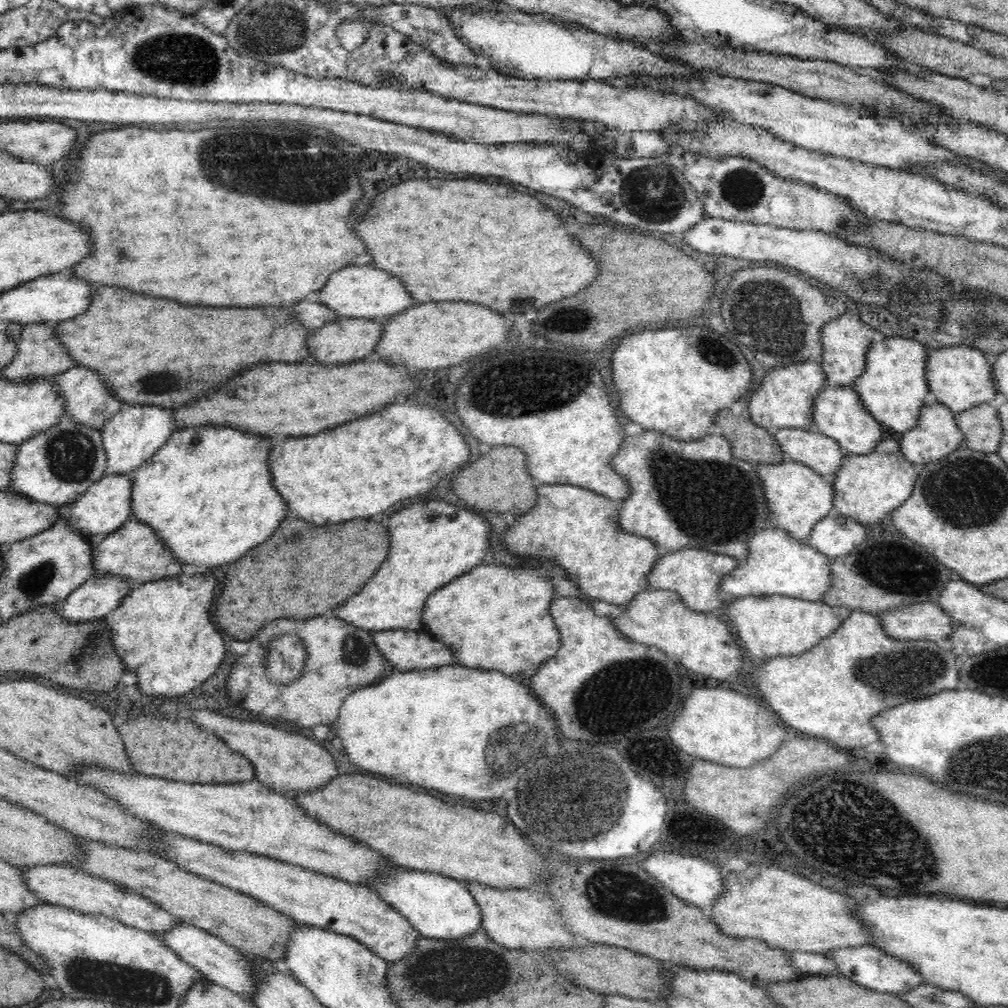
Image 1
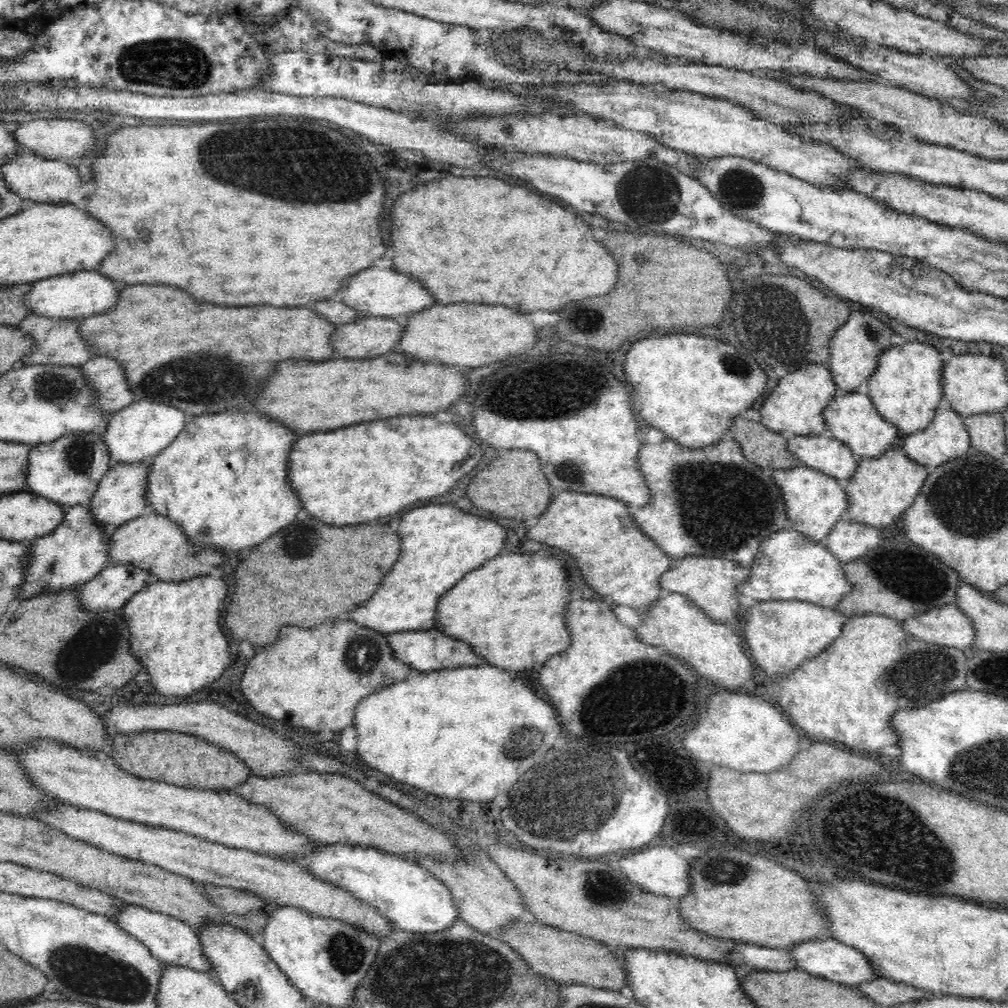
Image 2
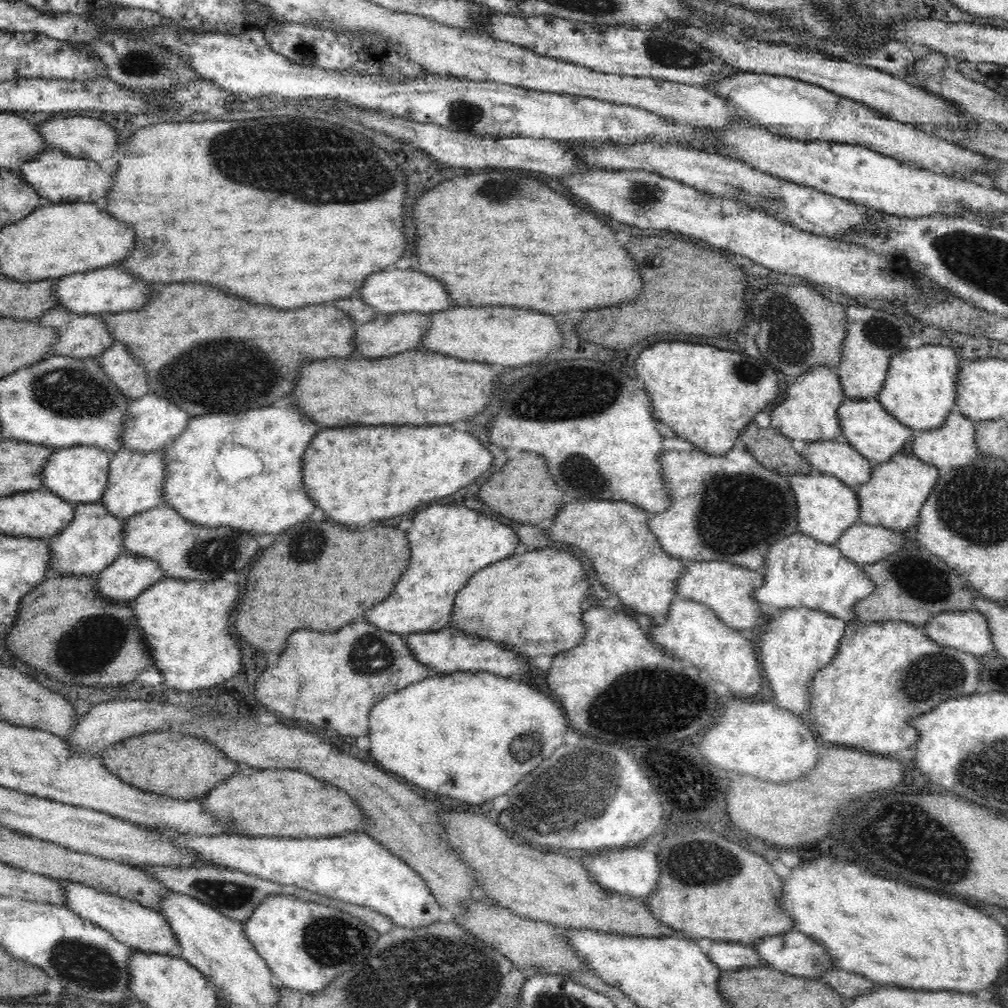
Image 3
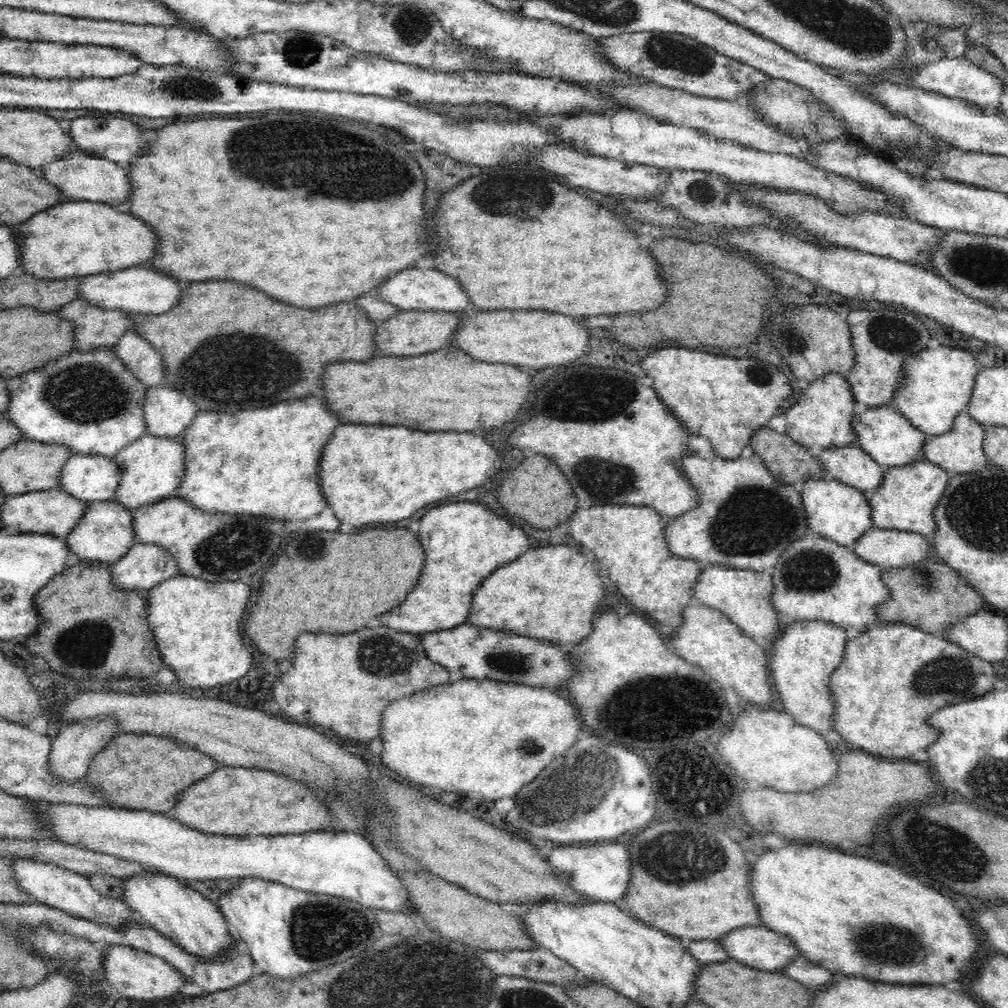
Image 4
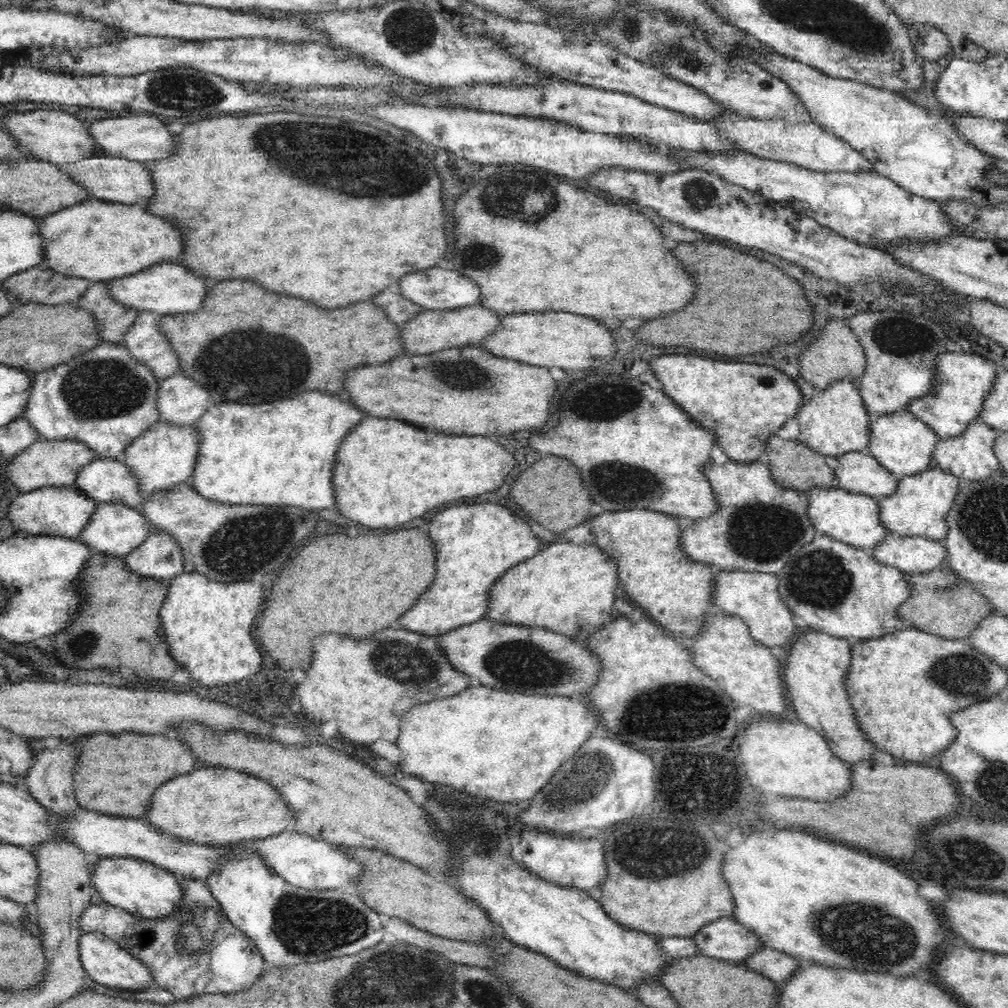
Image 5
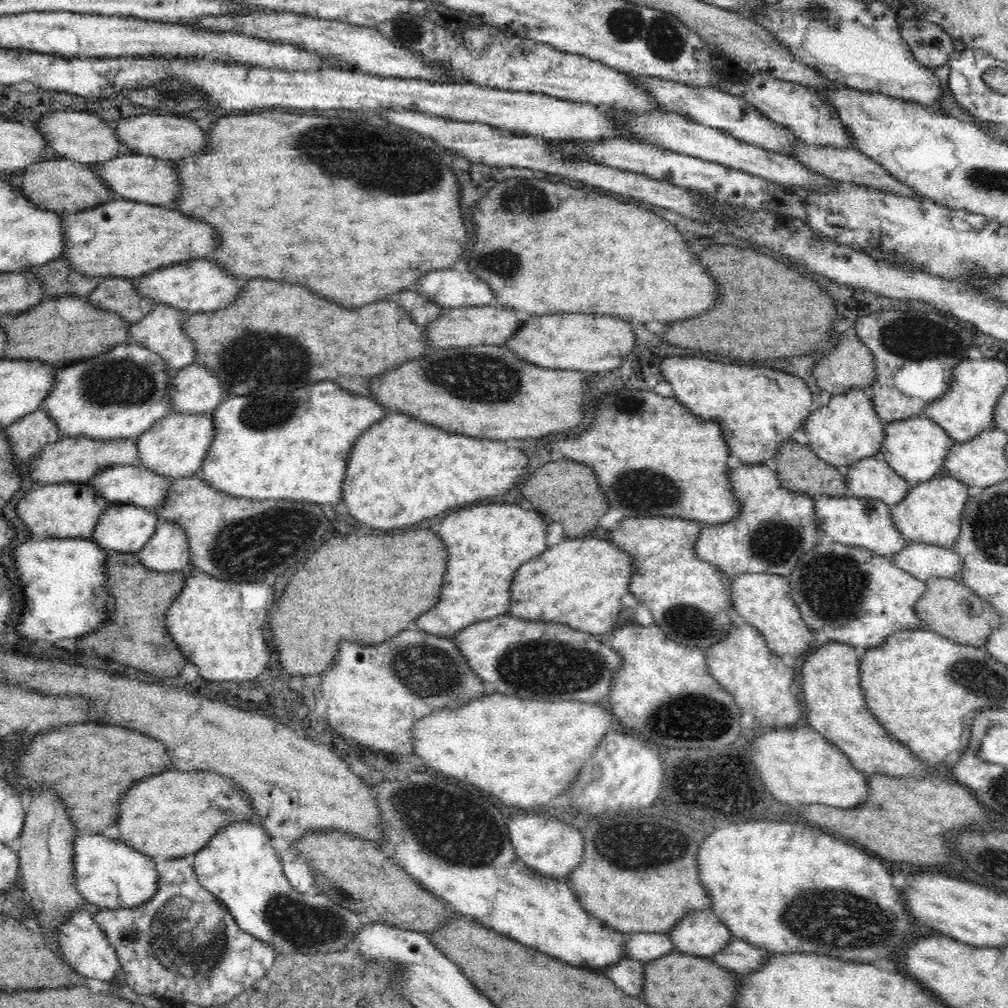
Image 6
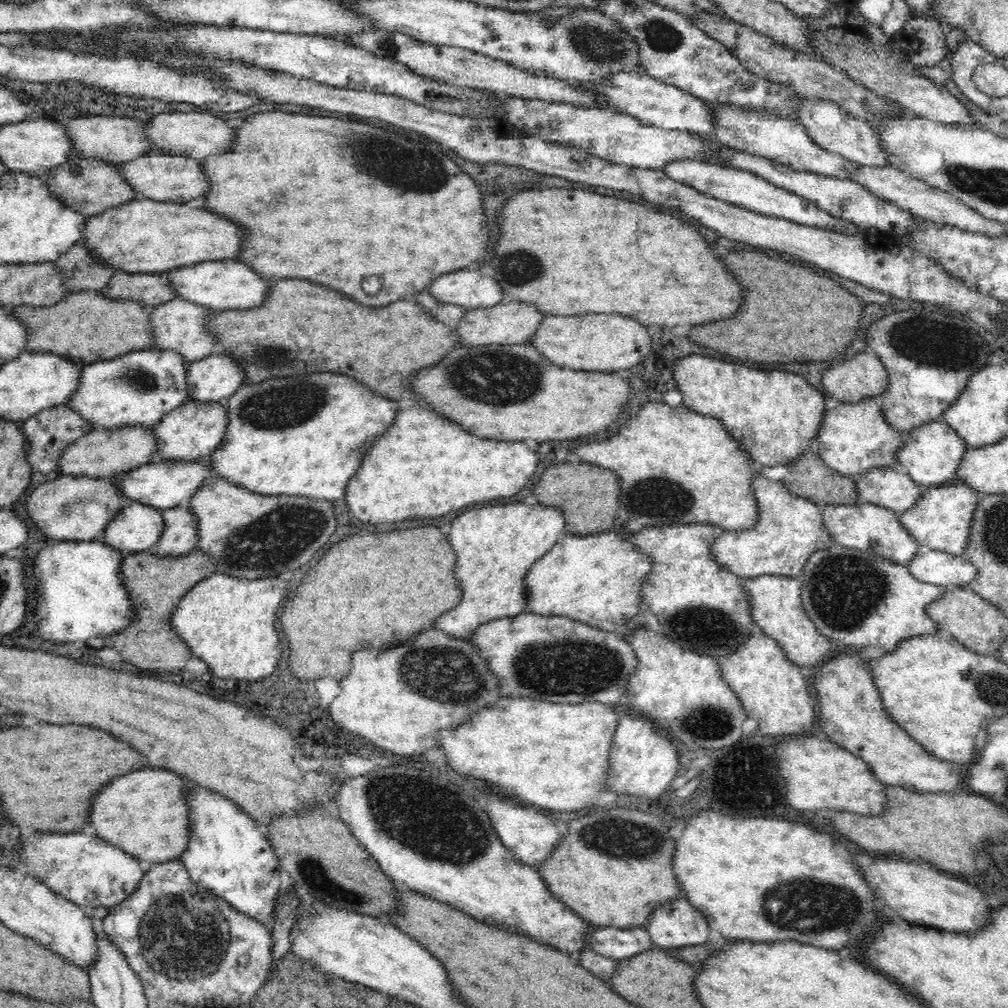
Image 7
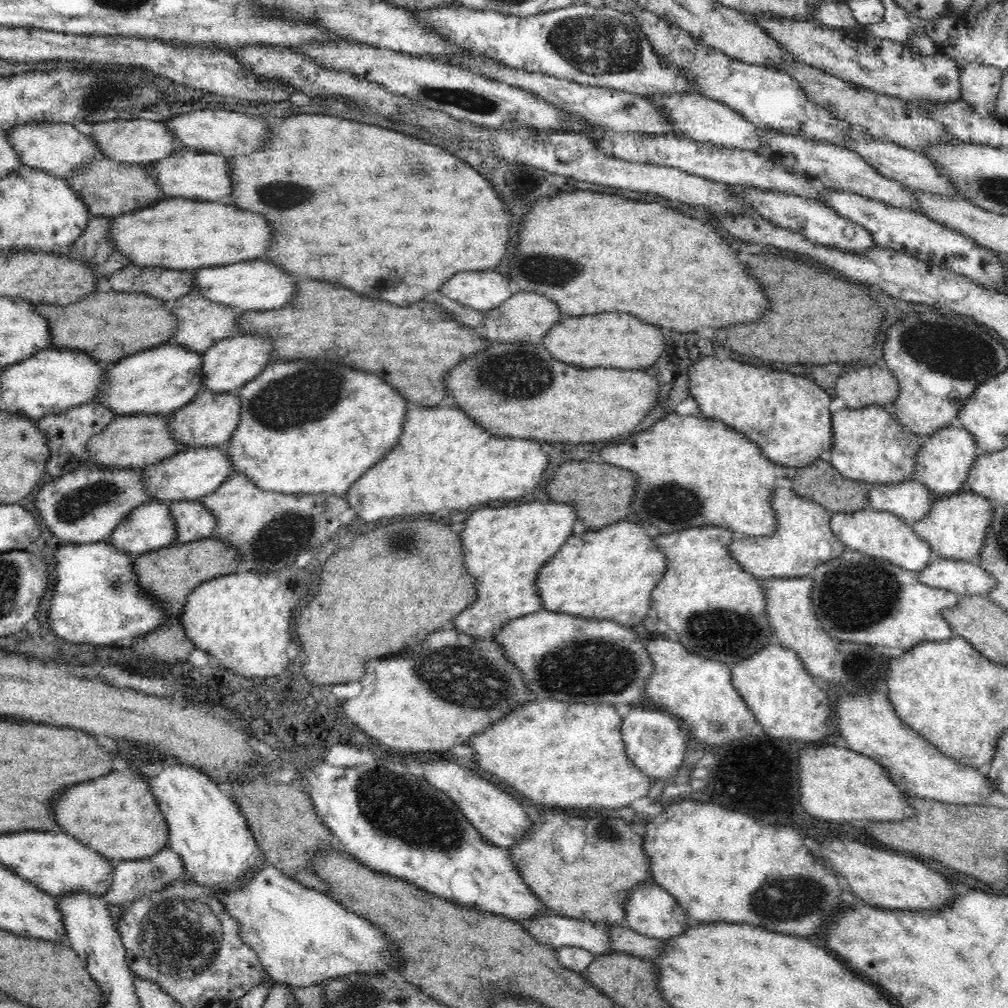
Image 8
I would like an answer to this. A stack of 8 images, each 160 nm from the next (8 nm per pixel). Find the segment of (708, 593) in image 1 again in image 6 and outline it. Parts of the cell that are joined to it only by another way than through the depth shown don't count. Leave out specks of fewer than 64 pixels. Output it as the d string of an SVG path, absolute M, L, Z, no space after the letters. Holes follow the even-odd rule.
M770 572L744 573L734 575L731 580L733 608L748 625L758 629L766 639L768 648L779 657L784 654L800 657L813 650L815 632L805 623L800 609L791 597L791 584L788 577Z

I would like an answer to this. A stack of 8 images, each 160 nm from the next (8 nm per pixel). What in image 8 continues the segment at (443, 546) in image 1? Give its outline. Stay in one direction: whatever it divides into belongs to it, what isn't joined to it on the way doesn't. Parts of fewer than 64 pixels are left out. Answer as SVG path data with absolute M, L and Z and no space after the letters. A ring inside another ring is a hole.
M556 502L476 510L462 532L462 548L466 568L478 582L478 600L454 620L456 628L476 640L492 640L511 620L540 610L536 574L572 536L576 520L570 504Z

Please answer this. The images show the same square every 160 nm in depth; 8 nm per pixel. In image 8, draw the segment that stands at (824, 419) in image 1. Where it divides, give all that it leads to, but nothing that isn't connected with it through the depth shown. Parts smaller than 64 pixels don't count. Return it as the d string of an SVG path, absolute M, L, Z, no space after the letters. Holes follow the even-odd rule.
M957 423L948 425L926 438L922 454L918 456L915 478L925 484L936 497L953 495L966 489L970 469L979 456L972 433Z

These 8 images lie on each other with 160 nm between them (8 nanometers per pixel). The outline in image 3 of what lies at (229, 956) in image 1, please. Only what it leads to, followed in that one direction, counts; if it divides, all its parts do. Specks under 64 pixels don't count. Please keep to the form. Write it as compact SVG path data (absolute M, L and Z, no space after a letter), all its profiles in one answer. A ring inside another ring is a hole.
M66 879L55 880L64 889L64 906L76 913L78 917L92 921L94 926L108 931L116 940L128 945L132 950L158 954L177 954L180 956L180 948L176 937L166 923L166 919L156 910L145 907L133 900L128 900L118 895L112 895L76 881Z

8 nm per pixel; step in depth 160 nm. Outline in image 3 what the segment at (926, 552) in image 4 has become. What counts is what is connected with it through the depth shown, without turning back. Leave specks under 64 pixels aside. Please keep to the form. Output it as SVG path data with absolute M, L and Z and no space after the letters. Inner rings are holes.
M859 523L852 525L842 534L837 546L844 556L858 566L865 567L876 564L898 551L908 549L904 536L900 540L898 532L904 531Z

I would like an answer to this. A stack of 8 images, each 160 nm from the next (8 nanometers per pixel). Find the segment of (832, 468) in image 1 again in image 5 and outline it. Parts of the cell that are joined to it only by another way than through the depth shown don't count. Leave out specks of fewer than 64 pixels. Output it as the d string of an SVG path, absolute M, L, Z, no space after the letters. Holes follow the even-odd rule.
M849 452L831 463L836 489L882 500L898 488L899 480L868 452Z

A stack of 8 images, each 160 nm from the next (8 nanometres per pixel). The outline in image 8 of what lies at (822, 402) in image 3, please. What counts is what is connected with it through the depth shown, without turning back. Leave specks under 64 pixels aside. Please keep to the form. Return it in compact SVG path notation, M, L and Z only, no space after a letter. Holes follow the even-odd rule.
M877 404L868 405L864 408L859 409L842 409L841 411L835 412L832 415L832 428L833 428L833 445L832 448L828 452L827 459L831 463L831 465L836 468L836 470L847 478L848 480L855 480L861 483L866 484L867 487L873 484L896 484L901 483L902 481L912 480L915 478L915 472L918 466L918 456L922 454L923 446L926 444L926 438L922 437L918 434L914 434L907 427L902 426L899 423L899 420L894 414L888 414L886 410Z

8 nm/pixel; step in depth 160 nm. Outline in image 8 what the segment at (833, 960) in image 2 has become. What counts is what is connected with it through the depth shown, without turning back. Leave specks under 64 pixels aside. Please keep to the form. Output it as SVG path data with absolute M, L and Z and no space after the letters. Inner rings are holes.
M651 878L641 881L635 888L628 890L628 896L622 905L624 905L624 924L638 934L650 938L672 938L684 932L690 924L694 924L691 917L686 916L684 909L678 905L676 899L655 884Z

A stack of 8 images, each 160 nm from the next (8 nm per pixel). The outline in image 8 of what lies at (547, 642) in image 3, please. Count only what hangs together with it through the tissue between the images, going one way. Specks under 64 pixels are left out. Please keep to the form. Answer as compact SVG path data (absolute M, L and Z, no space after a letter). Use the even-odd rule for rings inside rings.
M616 522L598 532L576 534L540 570L536 586L542 608L582 618L620 622L637 628L650 610L652 590L662 580L667 560L654 540L632 522Z

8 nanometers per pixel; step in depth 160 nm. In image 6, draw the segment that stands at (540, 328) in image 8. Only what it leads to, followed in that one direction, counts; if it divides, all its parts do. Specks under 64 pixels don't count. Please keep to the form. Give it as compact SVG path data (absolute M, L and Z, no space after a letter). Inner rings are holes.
M500 304L445 309L440 320L427 325L427 334L436 348L464 348L480 345L504 345L524 326L526 315Z

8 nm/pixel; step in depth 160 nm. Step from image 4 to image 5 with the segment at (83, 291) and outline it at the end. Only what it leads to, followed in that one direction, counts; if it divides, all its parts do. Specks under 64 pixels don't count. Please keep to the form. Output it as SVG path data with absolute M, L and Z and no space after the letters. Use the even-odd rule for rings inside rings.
M174 262L154 264L152 267L119 279L116 282L109 282L109 290L117 302L138 311L154 311L161 317L196 312L198 308L202 308L208 296L208 286L204 278L196 276L192 270L184 268L182 264L174 264Z

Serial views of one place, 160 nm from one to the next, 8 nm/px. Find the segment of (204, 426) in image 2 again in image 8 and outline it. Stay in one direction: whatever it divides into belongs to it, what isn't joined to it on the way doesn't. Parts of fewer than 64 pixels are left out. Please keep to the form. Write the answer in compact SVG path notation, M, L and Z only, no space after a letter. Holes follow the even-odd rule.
M274 360L262 369L262 372L248 381L244 387L238 391L241 398L241 417L239 427L233 432L232 438L227 444L227 455L233 464L233 468L238 473L245 474L253 480L258 488L270 492L284 494L320 494L326 492L346 499L348 489L352 484L374 464L378 464L388 450L396 446L396 440L400 440L400 432L404 428L404 416L406 416L406 400L400 396L396 388L392 388L386 380L372 372L360 372L352 370L348 366L340 366L338 362L330 360Z

